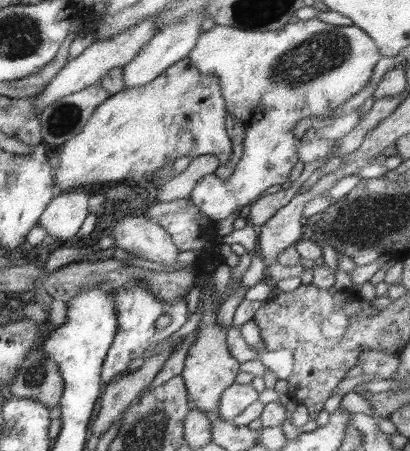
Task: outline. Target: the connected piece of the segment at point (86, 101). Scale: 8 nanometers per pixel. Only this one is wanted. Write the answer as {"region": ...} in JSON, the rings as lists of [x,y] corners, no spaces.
{"region":[[[97,83],[47,106],[39,115],[43,143],[48,146],[62,145],[80,134],[96,107],[109,95],[106,88]]]}

